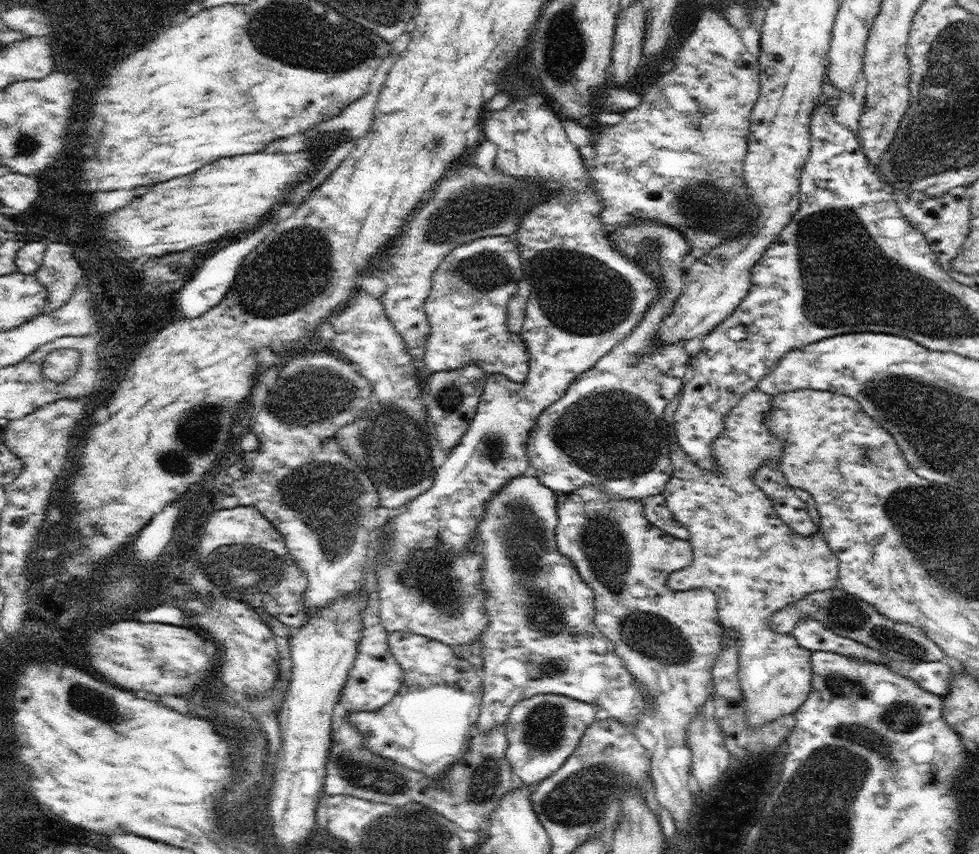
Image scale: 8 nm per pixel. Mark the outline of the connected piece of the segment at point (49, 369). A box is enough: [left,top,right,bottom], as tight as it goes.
[43,350,83,384]

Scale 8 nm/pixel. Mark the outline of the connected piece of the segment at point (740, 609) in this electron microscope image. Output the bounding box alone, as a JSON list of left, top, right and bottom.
[661,388,839,728]

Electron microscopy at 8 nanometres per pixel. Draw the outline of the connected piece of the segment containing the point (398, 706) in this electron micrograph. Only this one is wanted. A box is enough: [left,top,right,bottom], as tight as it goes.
[347,632,483,780]

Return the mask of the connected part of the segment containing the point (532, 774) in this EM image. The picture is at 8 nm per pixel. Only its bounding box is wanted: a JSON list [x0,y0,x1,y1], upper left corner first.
[501,694,597,786]

